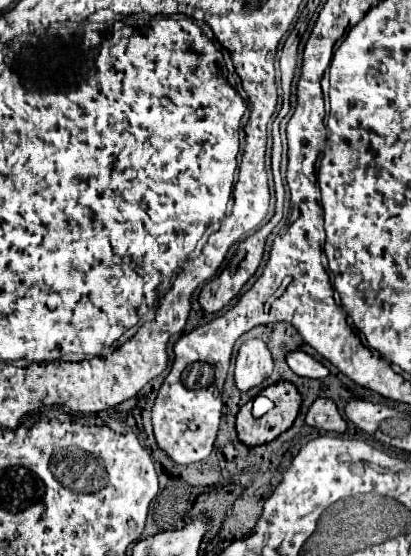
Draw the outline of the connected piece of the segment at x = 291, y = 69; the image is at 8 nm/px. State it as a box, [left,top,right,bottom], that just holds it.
[275,46,297,131]

